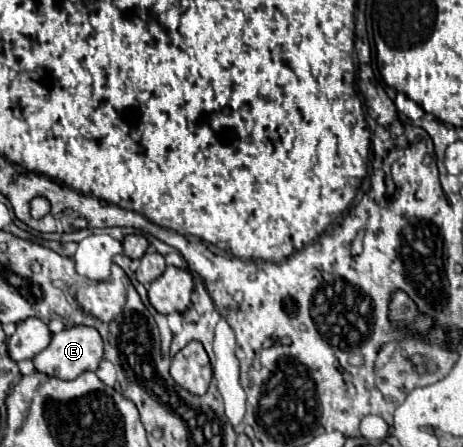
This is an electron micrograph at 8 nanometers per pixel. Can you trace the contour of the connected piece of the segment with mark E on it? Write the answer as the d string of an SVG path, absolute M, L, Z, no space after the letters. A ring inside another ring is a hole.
M70 327L60 333L56 333L50 341L50 345L34 357L34 367L40 373L46 373L50 377L58 379L76 379L84 371L96 371L102 361L102 339L100 333L92 327Z

